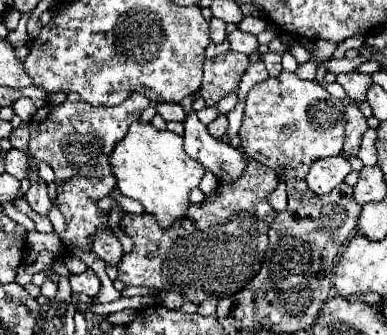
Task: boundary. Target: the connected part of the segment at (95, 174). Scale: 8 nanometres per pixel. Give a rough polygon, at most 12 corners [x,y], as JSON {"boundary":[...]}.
{"boundary":[[79,93],[43,105],[29,149],[55,171],[65,251],[91,251],[117,181],[109,153],[151,105]]}

